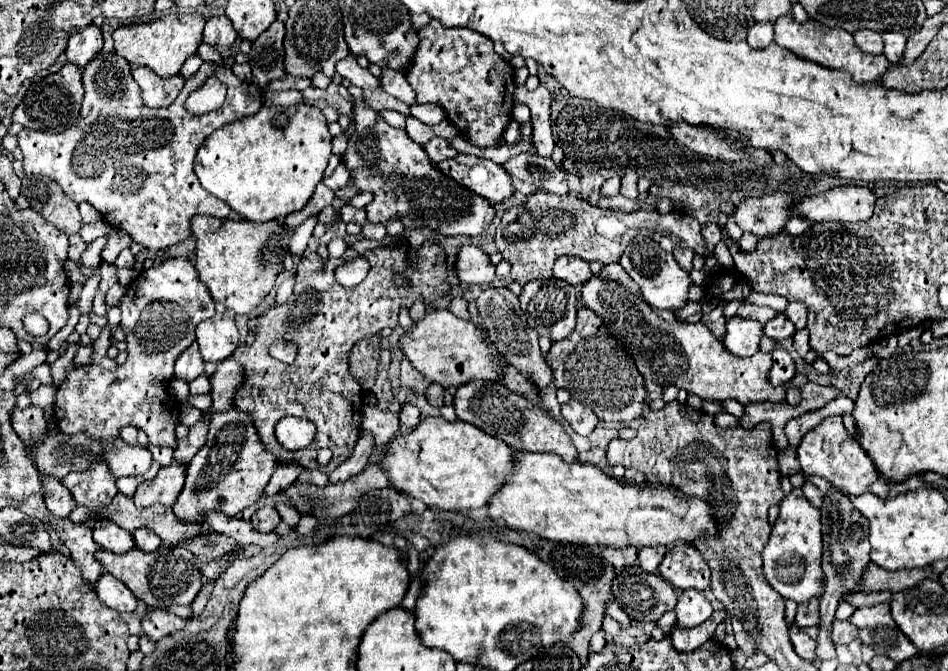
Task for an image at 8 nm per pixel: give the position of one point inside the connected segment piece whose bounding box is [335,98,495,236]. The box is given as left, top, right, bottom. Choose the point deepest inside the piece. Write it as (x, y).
(383, 160)

